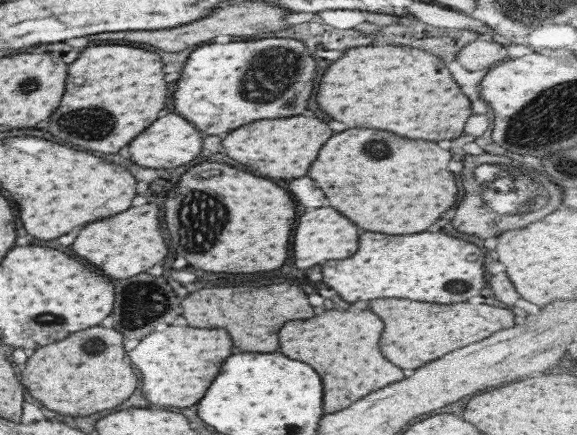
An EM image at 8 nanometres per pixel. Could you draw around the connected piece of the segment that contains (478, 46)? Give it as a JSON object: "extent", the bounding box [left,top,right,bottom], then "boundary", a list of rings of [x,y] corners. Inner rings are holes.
{"extent":[455,39,509,72],"boundary":[[[475,39],[469,44],[465,44],[457,56],[455,62],[461,64],[465,70],[475,72],[475,70],[483,70],[489,66],[495,66],[503,60],[509,59],[507,56],[507,49],[503,48],[505,44],[501,41],[481,41]],[[497,42],[497,44],[495,44]]]}

